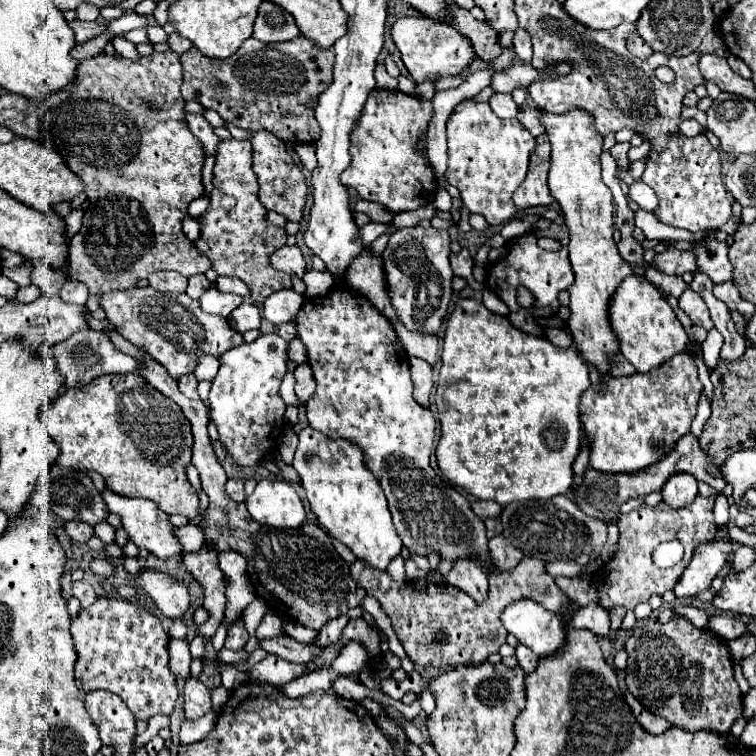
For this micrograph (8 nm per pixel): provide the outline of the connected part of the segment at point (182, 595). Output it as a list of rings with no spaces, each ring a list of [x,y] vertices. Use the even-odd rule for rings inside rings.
[[[144,569],[138,581],[166,617],[178,619],[190,609],[190,591],[184,581],[156,569]]]

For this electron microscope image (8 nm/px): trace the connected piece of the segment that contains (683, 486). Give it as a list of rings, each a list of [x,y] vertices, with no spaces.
[[[676,473],[664,483],[662,495],[670,507],[684,507],[684,505],[692,503],[694,497],[698,495],[696,479],[688,473]]]

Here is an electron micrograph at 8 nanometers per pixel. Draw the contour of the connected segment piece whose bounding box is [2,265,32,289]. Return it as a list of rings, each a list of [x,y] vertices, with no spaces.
[[[22,265],[22,267],[14,267],[14,269],[4,269],[2,273],[4,273],[8,279],[16,281],[16,283],[20,285],[20,289],[22,289],[22,287],[30,285],[30,271],[32,271],[32,267]]]

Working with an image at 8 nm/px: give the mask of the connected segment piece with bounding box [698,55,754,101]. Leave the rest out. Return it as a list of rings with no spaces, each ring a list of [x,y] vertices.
[[[700,55],[698,67],[700,67],[702,77],[706,81],[716,83],[722,91],[736,93],[736,95],[742,95],[742,97],[754,101],[754,83],[742,79],[740,75],[736,75],[728,67],[728,63],[726,63],[724,57],[718,57],[718,55]]]

